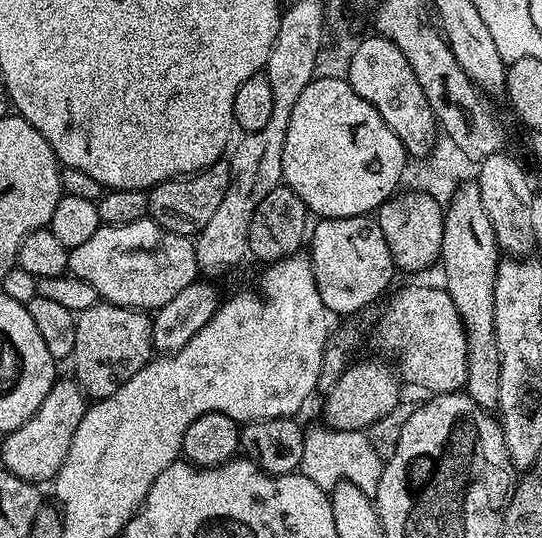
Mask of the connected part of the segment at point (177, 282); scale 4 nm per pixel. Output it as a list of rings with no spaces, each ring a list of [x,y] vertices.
[[[148,216],[133,224],[100,225],[99,230],[85,240],[85,244],[70,247],[67,270],[76,278],[85,280],[85,284],[93,284],[102,301],[111,302],[114,306],[127,306],[130,310],[154,312],[169,304],[181,288],[189,288],[189,284],[197,281],[193,276],[193,264],[197,264],[197,260],[193,260],[194,254],[195,243],[188,235],[169,232]]]

